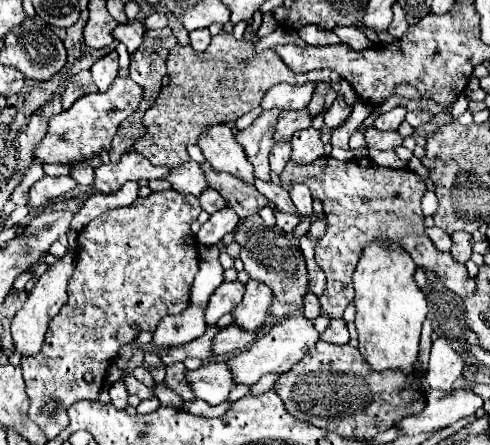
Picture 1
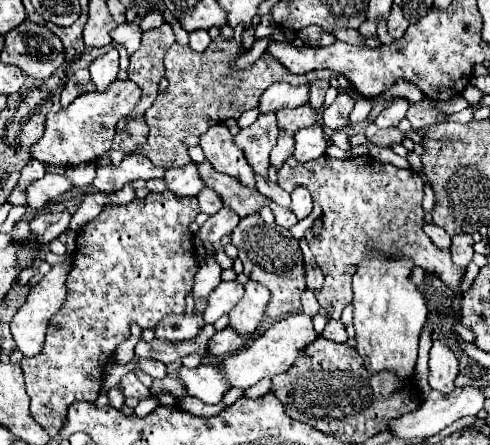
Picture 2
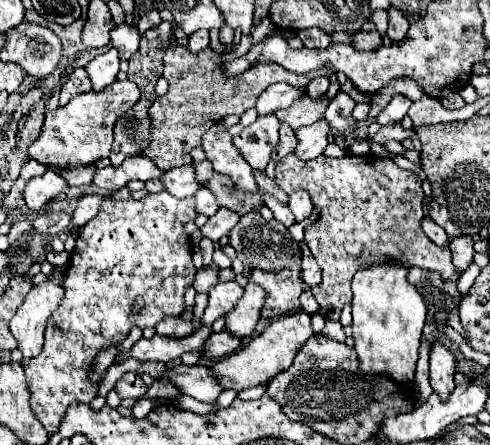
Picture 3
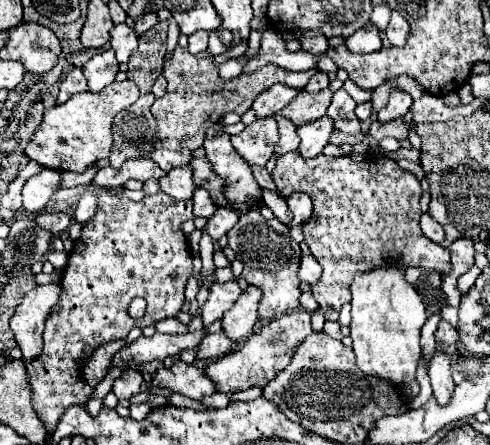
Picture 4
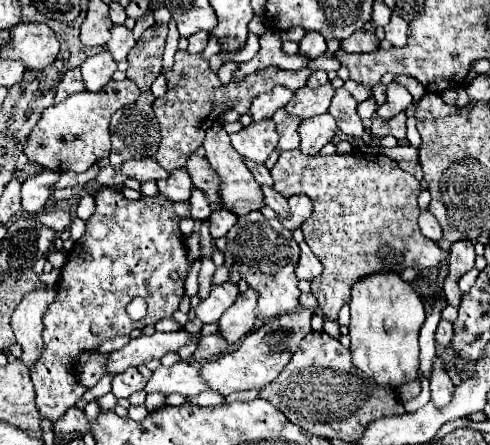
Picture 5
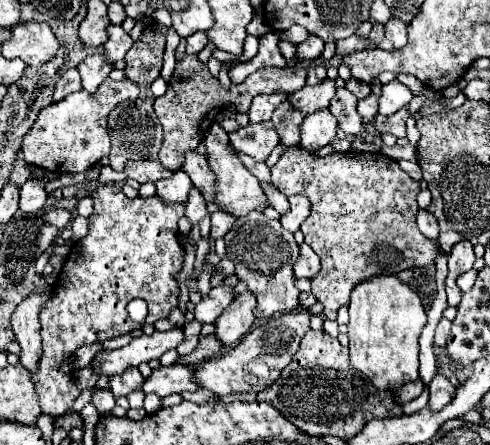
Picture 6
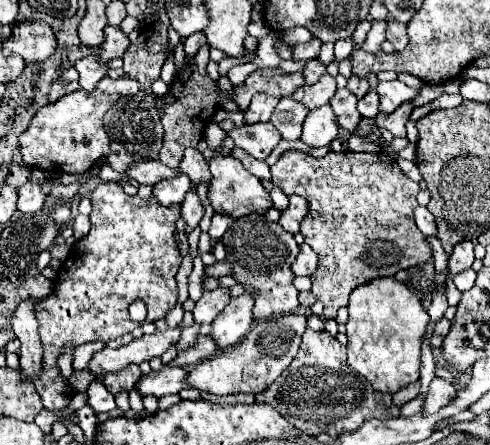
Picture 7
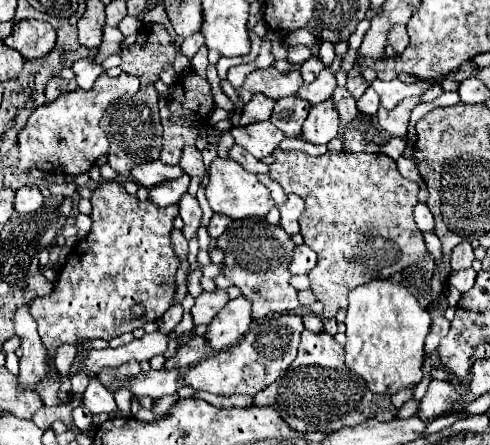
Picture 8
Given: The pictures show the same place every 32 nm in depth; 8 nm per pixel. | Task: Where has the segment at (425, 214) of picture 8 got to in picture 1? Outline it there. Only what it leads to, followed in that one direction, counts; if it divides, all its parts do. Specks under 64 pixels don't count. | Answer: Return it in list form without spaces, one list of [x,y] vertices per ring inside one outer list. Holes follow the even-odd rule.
[[[432,226],[432,228],[426,228],[426,234],[428,234],[428,238],[434,242],[434,246],[438,248],[438,250],[442,250],[442,252],[448,252],[450,250],[450,236],[442,230],[442,228],[436,228],[436,226]]]

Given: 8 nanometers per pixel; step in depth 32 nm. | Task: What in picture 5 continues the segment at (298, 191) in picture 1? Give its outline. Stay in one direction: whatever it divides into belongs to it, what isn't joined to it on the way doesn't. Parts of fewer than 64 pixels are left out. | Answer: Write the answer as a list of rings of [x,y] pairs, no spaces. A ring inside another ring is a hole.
[[[304,194],[290,196],[288,202],[290,202],[290,214],[288,214],[286,218],[282,218],[282,224],[284,224],[284,228],[288,228],[288,230],[296,230],[296,228],[300,228],[302,222],[310,216],[310,212],[312,212],[312,202],[310,202],[308,196],[304,196]]]

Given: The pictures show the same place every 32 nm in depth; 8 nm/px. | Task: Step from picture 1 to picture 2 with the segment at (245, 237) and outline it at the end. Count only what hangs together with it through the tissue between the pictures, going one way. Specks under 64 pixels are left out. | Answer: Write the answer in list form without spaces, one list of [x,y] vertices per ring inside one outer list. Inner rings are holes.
[[[260,214],[244,216],[240,224],[232,230],[230,238],[232,244],[238,248],[238,258],[244,264],[244,274],[270,290],[270,300],[264,316],[280,320],[280,316],[288,316],[288,312],[302,312],[300,294],[306,290],[306,280],[298,240],[292,238],[292,234],[276,222],[266,224]]]

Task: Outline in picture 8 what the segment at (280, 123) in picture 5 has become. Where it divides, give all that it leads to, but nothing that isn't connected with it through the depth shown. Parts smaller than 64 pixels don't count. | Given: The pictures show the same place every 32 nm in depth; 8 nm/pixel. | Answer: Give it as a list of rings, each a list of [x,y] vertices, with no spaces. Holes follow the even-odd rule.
[[[290,96],[290,98],[282,98],[276,102],[274,106],[274,114],[272,114],[272,122],[286,132],[288,138],[296,138],[302,130],[302,122],[306,120],[310,110],[308,100],[302,100],[298,96]]]

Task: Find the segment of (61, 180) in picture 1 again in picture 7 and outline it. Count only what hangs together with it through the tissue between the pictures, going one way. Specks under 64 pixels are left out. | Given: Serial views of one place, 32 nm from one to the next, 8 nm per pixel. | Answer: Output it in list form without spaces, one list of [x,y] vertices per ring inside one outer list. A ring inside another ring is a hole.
[[[28,182],[24,184],[20,190],[18,190],[18,202],[16,202],[16,210],[24,212],[24,214],[30,214],[30,212],[36,212],[42,208],[46,196],[42,194],[40,186],[34,184],[34,182]]]

